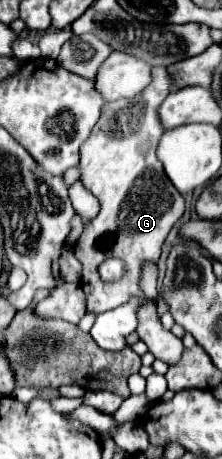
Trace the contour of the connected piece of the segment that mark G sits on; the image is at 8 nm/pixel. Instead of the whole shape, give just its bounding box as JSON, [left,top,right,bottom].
[74,66,184,364]

